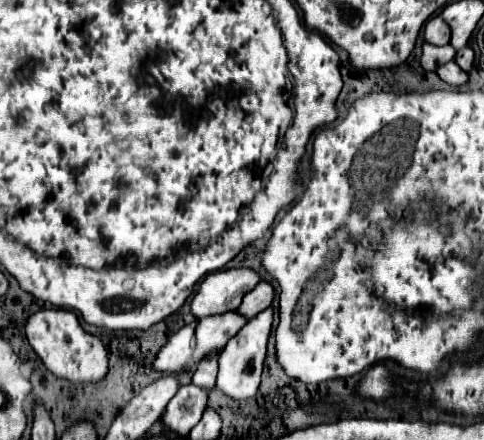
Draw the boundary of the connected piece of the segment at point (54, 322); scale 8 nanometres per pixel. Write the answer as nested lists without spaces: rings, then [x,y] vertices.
[[[42,309],[28,317],[26,321],[26,339],[36,355],[42,359],[48,371],[58,377],[66,377],[76,383],[96,383],[104,379],[108,371],[108,355],[102,341],[94,335],[88,335],[80,323],[76,313],[66,309]]]

